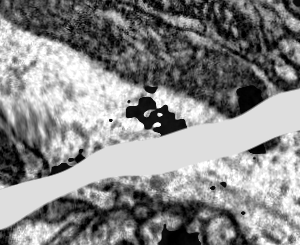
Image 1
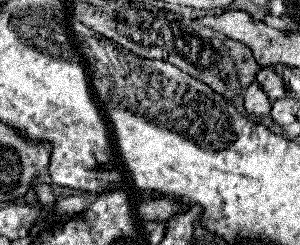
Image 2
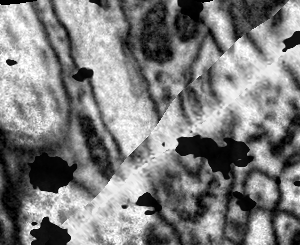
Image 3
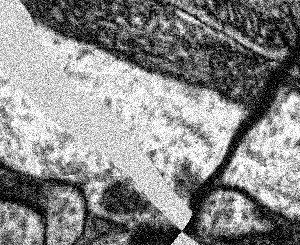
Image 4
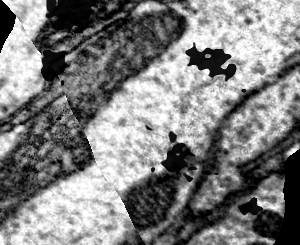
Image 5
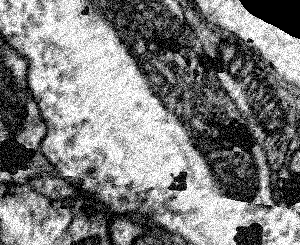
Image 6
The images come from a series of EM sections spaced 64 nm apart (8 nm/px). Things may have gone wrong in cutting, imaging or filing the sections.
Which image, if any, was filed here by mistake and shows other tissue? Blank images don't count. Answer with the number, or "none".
3

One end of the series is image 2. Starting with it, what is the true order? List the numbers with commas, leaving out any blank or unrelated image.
2, 1, 6, 4, 5

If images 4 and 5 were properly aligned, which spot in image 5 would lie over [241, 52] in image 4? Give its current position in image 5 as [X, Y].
[110, 32]

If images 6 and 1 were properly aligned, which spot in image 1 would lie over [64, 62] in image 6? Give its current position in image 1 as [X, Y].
[12, 72]

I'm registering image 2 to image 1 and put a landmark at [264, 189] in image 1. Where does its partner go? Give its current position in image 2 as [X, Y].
[223, 185]

